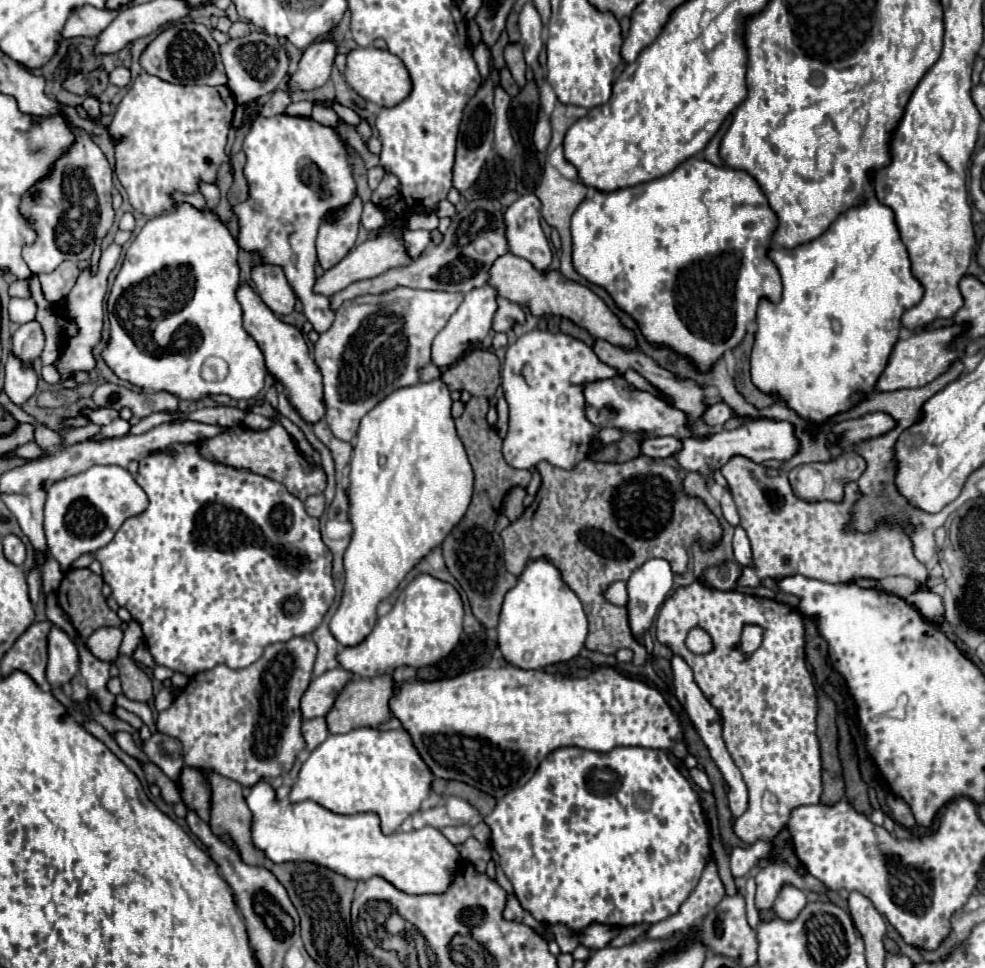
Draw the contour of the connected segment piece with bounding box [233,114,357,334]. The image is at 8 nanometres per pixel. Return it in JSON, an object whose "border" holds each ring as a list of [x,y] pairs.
{"border":[[[287,114],[279,116],[257,116],[243,140],[243,152],[247,156],[247,164],[243,168],[243,174],[249,182],[249,200],[243,204],[237,204],[233,210],[239,218],[239,246],[247,252],[259,252],[261,260],[267,264],[277,264],[285,270],[285,276],[299,296],[303,304],[303,312],[307,320],[313,324],[313,330],[317,334],[327,332],[327,328],[333,324],[335,312],[329,306],[327,296],[315,296],[313,284],[315,284],[315,238],[317,230],[323,222],[323,218],[345,204],[351,202],[357,186],[355,180],[351,180],[351,164],[347,160],[347,154],[343,150],[343,140],[333,128],[321,126],[319,122],[311,118],[295,118]]]}

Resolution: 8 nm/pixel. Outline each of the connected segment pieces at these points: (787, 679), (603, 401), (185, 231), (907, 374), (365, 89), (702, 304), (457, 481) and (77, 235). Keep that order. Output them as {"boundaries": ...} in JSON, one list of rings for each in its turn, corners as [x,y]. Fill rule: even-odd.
{"boundaries":[[[[693,582],[685,588],[679,588],[661,608],[659,618],[659,642],[669,644],[673,654],[681,656],[693,670],[697,686],[703,690],[705,698],[721,710],[723,714],[723,740],[727,750],[741,770],[741,776],[749,790],[749,808],[743,816],[735,818],[733,830],[745,844],[755,844],[757,840],[773,840],[779,830],[787,826],[789,814],[797,806],[817,804],[821,798],[821,752],[817,738],[817,688],[805,660],[805,628],[803,616],[777,600],[747,596],[739,592],[721,592],[703,586],[701,582]],[[757,624],[763,628],[763,642],[755,650],[755,654],[745,660],[741,650],[733,646],[741,638],[743,626]],[[701,626],[713,638],[713,652],[705,656],[693,654],[685,646],[685,636],[689,628]],[[763,802],[775,802],[775,810],[767,812]]],[[[623,376],[587,384],[585,398],[587,398],[587,418],[599,428],[619,428],[625,432],[641,432],[643,430],[649,436],[675,436],[677,428],[689,426],[685,412],[655,398],[649,392],[641,392],[641,390],[629,386],[629,382]]],[[[183,204],[169,214],[151,218],[127,248],[121,270],[111,286],[107,298],[111,336],[101,358],[121,380],[143,390],[165,390],[181,400],[199,400],[213,394],[227,394],[235,400],[255,398],[263,390],[267,368],[257,342],[243,330],[243,312],[235,298],[237,286],[237,242],[211,210],[199,212]],[[209,356],[219,356],[227,362],[229,374],[223,380],[207,382],[201,378],[201,366]]],[[[949,326],[949,328],[937,328],[937,330],[917,330],[909,336],[903,336],[897,340],[897,346],[893,346],[893,352],[889,356],[887,368],[879,376],[875,390],[877,392],[893,392],[901,388],[919,388],[935,380],[939,374],[943,374],[955,358],[961,358],[963,352],[951,348],[951,340],[961,332],[959,326]]],[[[355,48],[347,54],[345,62],[345,82],[367,102],[373,102],[377,106],[395,106],[401,100],[405,100],[411,92],[411,80],[409,72],[403,66],[403,62],[393,56],[389,50],[377,50],[377,48]]],[[[689,158],[683,164],[679,164],[673,172],[669,172],[667,176],[661,176],[657,180],[643,182],[643,184],[637,184],[637,186],[631,186],[631,188],[619,188],[619,190],[613,190],[613,192],[595,190],[595,194],[591,198],[585,198],[579,204],[579,208],[575,210],[573,218],[571,218],[573,266],[589,282],[593,282],[597,286],[603,286],[621,310],[629,312],[637,320],[641,316],[643,320],[639,320],[639,328],[647,336],[647,340],[669,346],[675,352],[683,352],[683,354],[687,354],[695,360],[699,370],[709,370],[725,354],[725,350],[735,348],[743,340],[747,322],[755,320],[755,310],[757,310],[759,298],[765,296],[765,298],[771,298],[773,302],[779,302],[779,298],[781,298],[779,270],[775,268],[775,264],[767,256],[775,226],[777,226],[775,212],[771,212],[771,208],[767,204],[767,198],[763,196],[761,188],[757,186],[757,182],[747,172],[733,170],[733,168],[717,168],[717,166],[709,164],[703,158]]],[[[437,378],[393,390],[361,418],[349,464],[351,486],[347,496],[353,536],[345,552],[345,588],[341,604],[329,622],[331,634],[343,646],[355,646],[371,634],[377,622],[377,604],[399,586],[407,572],[429,550],[441,546],[443,538],[467,512],[473,492],[473,468],[455,432],[451,404],[453,400],[449,396],[447,384]]],[[[75,130],[75,136],[73,148],[57,160],[51,174],[23,196],[21,210],[33,220],[33,228],[39,234],[33,246],[23,248],[23,258],[33,274],[53,272],[65,260],[87,262],[97,240],[107,236],[115,220],[111,206],[113,170],[101,148],[83,130]]]]}

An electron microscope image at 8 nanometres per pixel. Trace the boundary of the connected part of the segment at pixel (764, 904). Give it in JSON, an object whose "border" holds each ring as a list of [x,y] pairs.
{"border":[[[769,864],[757,872],[755,880],[757,880],[757,894],[755,894],[757,910],[771,910],[777,894],[787,884],[795,886],[799,890],[811,890],[819,896],[823,896],[827,892],[827,888],[821,880],[811,876],[809,872],[801,874],[789,864]]]}

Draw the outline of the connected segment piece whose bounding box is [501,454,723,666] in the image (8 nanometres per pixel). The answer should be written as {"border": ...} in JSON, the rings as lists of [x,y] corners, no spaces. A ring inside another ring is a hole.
{"border":[[[641,454],[623,464],[583,460],[575,470],[561,470],[557,466],[551,466],[549,462],[539,462],[535,468],[541,474],[543,482],[533,506],[525,508],[525,512],[501,532],[505,546],[505,568],[517,576],[523,572],[527,560],[537,556],[551,558],[553,564],[561,570],[567,586],[583,602],[589,620],[589,636],[585,640],[585,648],[601,654],[615,654],[621,648],[631,648],[635,652],[633,664],[645,664],[647,650],[631,634],[627,622],[627,608],[611,604],[609,600],[605,600],[603,592],[609,588],[609,584],[617,580],[627,582],[629,576],[651,558],[665,558],[671,562],[671,570],[675,574],[683,574],[689,562],[687,550],[695,542],[699,542],[703,550],[709,550],[721,542],[723,528],[717,516],[707,508],[701,498],[693,498],[683,490],[683,478],[687,472],[675,458],[651,458]],[[651,512],[653,528],[643,528],[639,518]]]}

